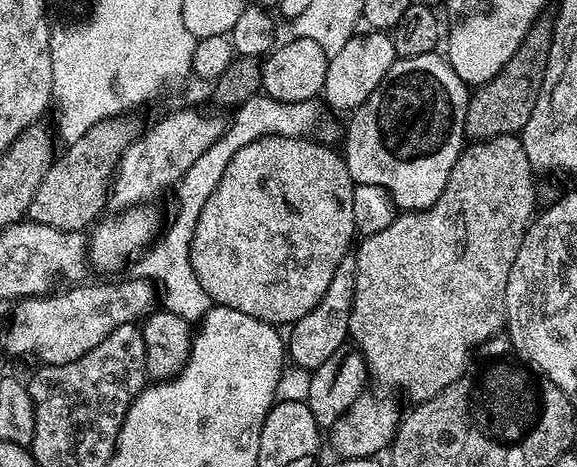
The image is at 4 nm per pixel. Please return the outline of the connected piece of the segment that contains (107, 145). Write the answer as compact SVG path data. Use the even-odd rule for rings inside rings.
M118 119L97 122L97 126L81 134L81 138L66 145L67 153L48 166L47 173L43 175L37 186L37 194L33 194L33 202L27 207L26 219L30 223L53 226L57 230L66 232L80 231L81 225L77 221L63 220L63 208L67 208L71 216L94 214L95 204L91 200L83 200L83 192L89 191L94 184L101 183L103 179L106 181L109 173L116 167L121 155L119 123Z

